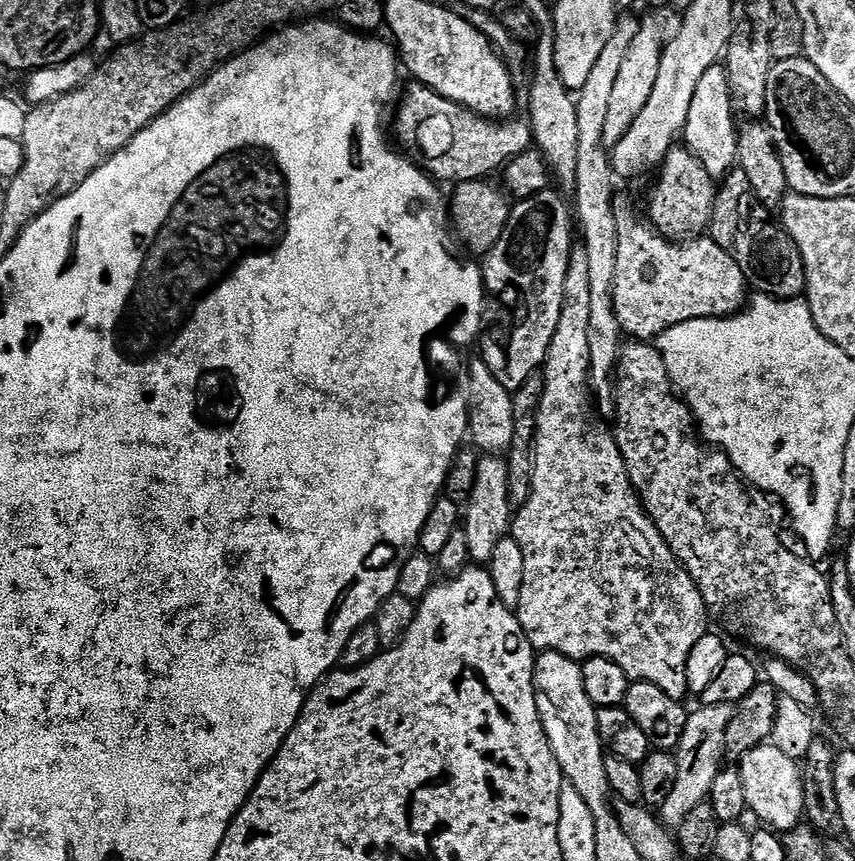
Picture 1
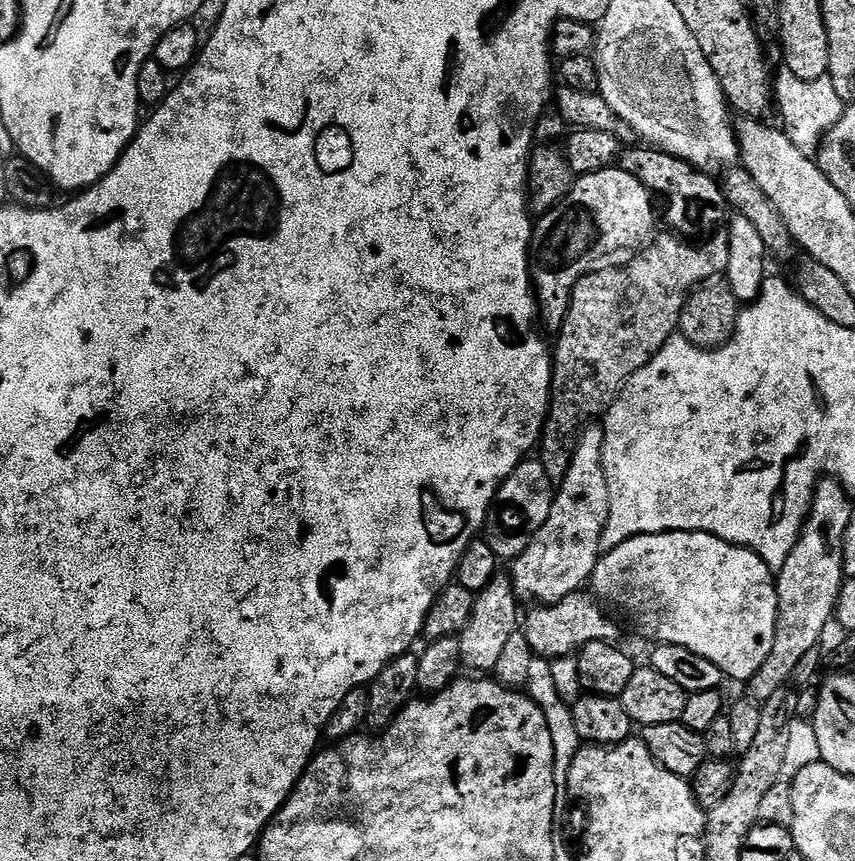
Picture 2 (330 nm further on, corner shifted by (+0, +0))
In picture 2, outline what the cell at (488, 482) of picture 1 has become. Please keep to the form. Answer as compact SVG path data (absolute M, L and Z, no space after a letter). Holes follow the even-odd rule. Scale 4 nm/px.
M498 574L486 586L486 590L475 593L476 605L470 616L470 622L460 631L458 637L462 646L461 665L468 668L472 674L492 674L498 666L498 660L505 650L510 638L521 627L521 601L516 594L516 587L512 584L512 577L508 574Z

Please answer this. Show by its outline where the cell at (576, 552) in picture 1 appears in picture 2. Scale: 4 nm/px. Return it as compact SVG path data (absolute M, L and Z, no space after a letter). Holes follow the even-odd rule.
M581 590L559 600L557 604L546 604L533 607L533 612L527 613L522 624L525 638L530 642L537 657L549 662L560 659L561 656L572 656L579 653L595 640L615 641L616 624L603 612L601 601L595 595Z

